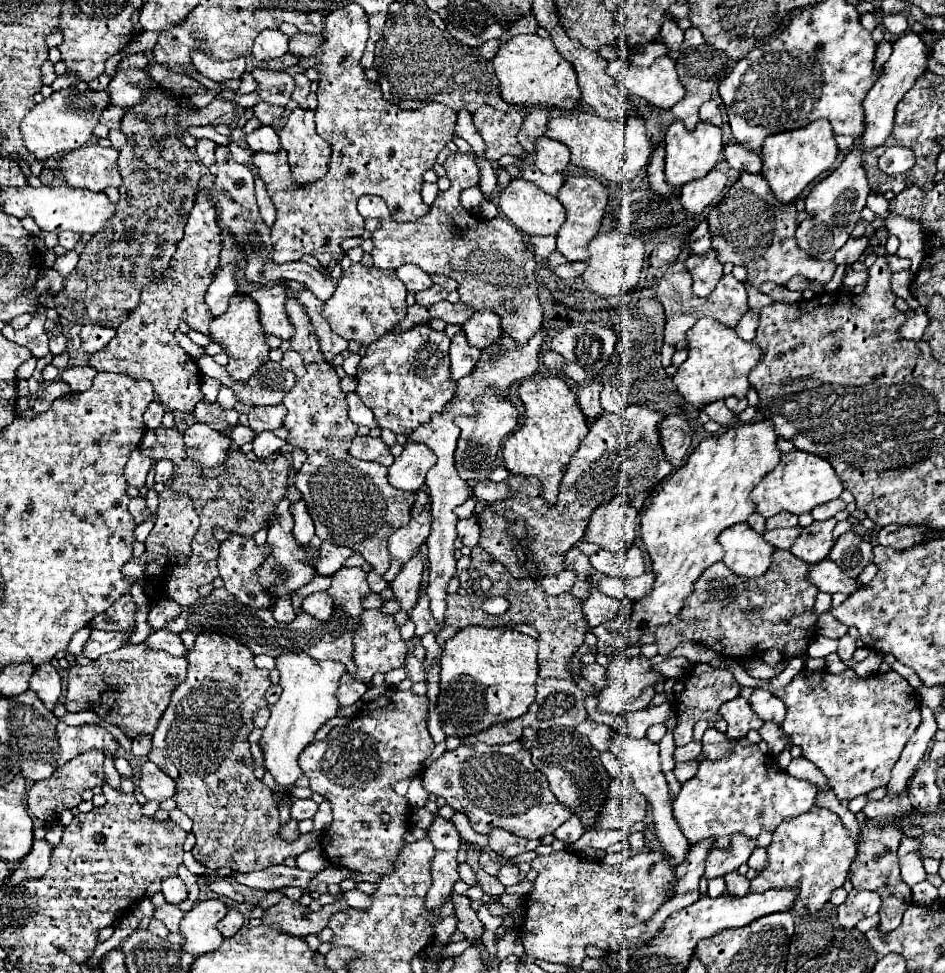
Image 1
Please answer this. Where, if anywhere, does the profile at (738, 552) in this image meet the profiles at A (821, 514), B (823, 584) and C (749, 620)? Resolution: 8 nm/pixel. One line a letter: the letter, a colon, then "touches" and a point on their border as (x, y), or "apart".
A: apart
B: apart
C: touches (748, 576)

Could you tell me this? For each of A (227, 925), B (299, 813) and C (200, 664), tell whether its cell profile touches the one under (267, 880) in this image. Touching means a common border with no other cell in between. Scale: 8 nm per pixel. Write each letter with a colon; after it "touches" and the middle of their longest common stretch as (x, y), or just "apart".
A: apart
B: apart
C: touches (256, 870)

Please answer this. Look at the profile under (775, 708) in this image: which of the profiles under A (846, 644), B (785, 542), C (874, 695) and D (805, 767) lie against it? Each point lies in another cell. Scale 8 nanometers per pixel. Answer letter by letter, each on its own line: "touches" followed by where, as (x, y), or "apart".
A: apart
B: apart
C: touches (784, 705)
D: apart

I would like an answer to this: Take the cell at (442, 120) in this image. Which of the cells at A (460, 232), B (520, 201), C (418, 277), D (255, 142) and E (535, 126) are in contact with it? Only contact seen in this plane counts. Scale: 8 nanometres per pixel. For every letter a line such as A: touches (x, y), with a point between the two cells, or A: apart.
A: touches (387, 208)
B: apart
C: apart
D: touches (266, 152)
E: apart

